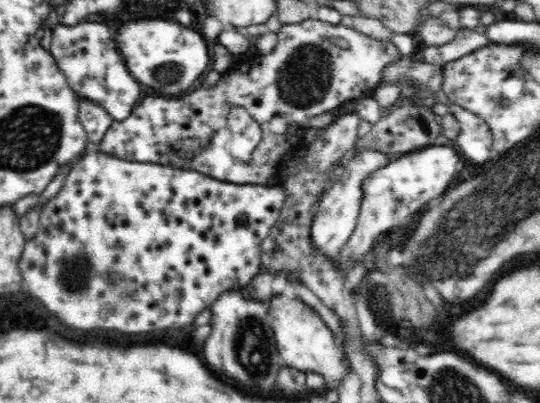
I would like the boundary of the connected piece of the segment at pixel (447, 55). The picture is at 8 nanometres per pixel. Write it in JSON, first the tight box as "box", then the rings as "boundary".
{"box":[423,28,491,67],"boundary":[[[471,28],[456,30],[455,39],[444,46],[426,46],[423,48],[423,58],[431,64],[443,67],[447,62],[459,60],[465,54],[471,54],[491,45],[484,34],[477,33]]]}

